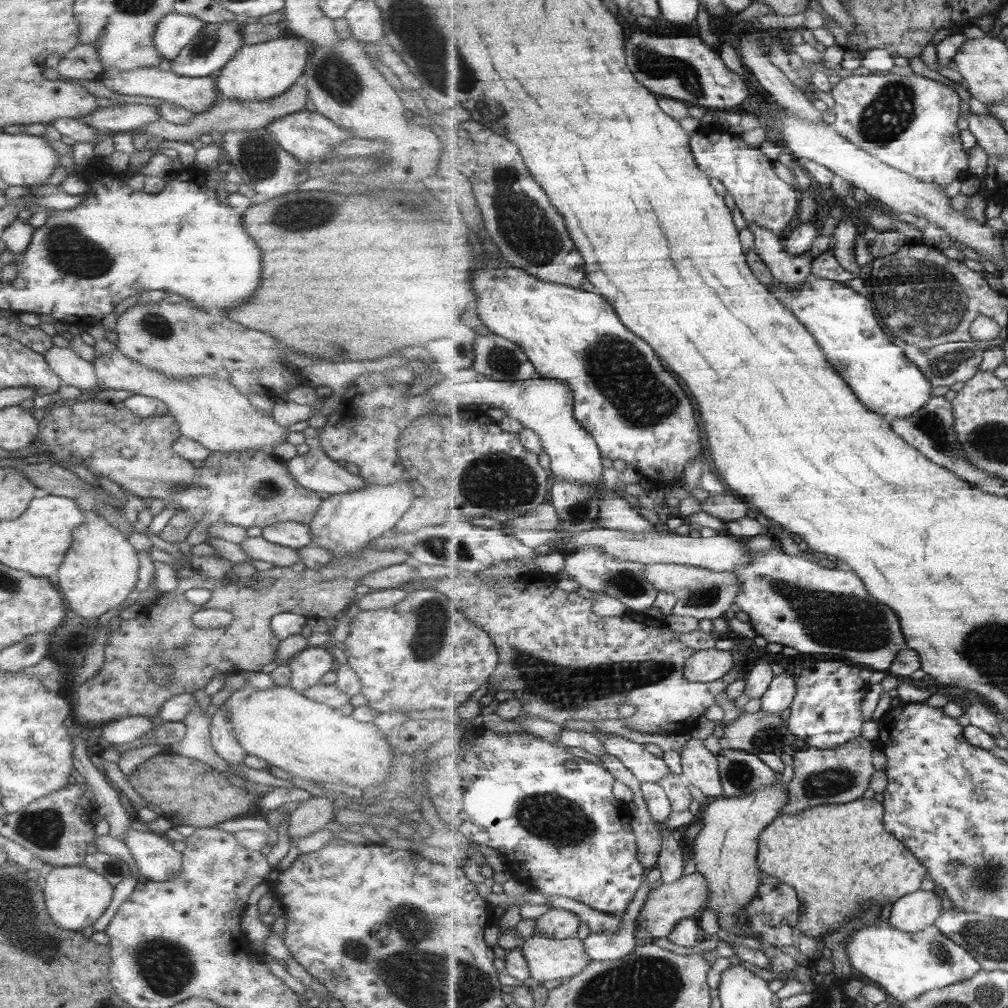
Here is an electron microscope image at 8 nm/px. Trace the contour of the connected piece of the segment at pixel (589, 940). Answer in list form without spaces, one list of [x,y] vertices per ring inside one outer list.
[[[644,880],[641,888],[635,894],[635,900],[630,904],[628,912],[620,918],[620,926],[615,933],[590,933],[584,939],[584,945],[592,960],[619,960],[634,953],[640,940],[636,936],[637,918],[639,918],[645,900],[651,888]]]

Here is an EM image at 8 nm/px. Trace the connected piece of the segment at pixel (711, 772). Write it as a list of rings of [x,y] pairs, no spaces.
[[[690,738],[681,756],[683,776],[690,784],[701,790],[705,796],[717,799],[726,796],[717,756],[707,749],[704,740]]]

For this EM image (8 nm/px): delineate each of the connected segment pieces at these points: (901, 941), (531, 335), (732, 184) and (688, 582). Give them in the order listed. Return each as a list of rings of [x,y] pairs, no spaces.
[[[889,919],[857,929],[846,944],[850,966],[879,984],[901,1003],[915,1000],[926,992],[969,980],[982,970],[976,957],[945,936],[935,924],[919,932],[901,932]]]
[[[489,260],[485,268],[479,268],[475,276],[477,278],[473,278],[471,286],[477,292],[477,314],[485,326],[494,334],[519,345],[536,366],[538,376],[560,380],[572,387],[576,419],[594,436],[602,456],[612,461],[623,460],[626,466],[633,465],[645,479],[656,486],[674,486],[675,479],[682,476],[687,464],[703,454],[703,440],[691,398],[677,382],[677,378],[663,368],[663,362],[651,344],[633,334],[619,320],[615,308],[598,291],[587,292],[541,281],[527,272],[521,272],[519,268],[511,266],[511,263],[497,264],[493,260]]]
[[[725,125],[701,126],[698,131],[690,132],[690,147],[700,169],[722,182],[748,223],[759,224],[783,238],[798,223],[801,192],[777,176],[773,161],[761,150],[747,144],[739,135],[728,133]]]
[[[680,564],[646,565],[646,577],[658,591],[673,593],[678,598],[675,613],[677,616],[692,616],[699,620],[728,617],[729,608],[736,604],[741,585],[735,571],[713,572],[697,566]]]

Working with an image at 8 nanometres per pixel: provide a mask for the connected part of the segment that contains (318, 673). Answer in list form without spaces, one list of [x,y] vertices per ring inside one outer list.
[[[306,646],[292,657],[287,665],[290,670],[287,686],[302,694],[309,687],[319,684],[321,676],[333,668],[333,656],[324,646]]]

